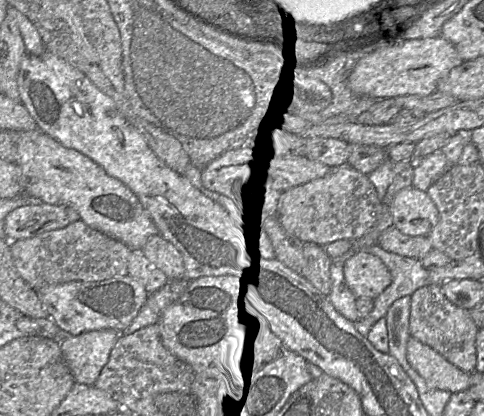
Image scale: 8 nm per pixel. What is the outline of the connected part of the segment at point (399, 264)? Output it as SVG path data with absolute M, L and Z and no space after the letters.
M378 244L368 247L367 252L379 257L388 268L391 276L391 284L374 299L374 307L372 311L364 318L355 322L356 329L366 337L372 326L381 318L385 317L392 303L404 296L411 296L417 289L430 284L430 273L421 264L421 260L410 257L401 256L382 249Z

